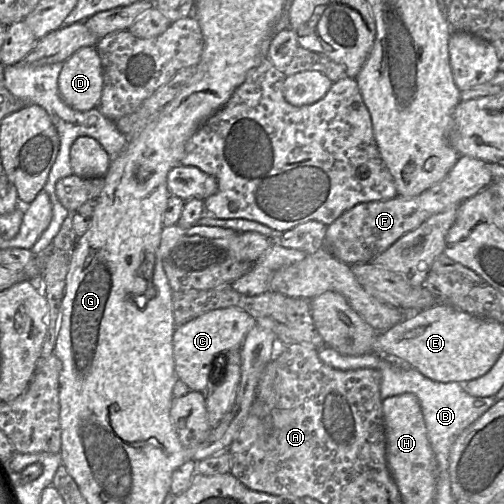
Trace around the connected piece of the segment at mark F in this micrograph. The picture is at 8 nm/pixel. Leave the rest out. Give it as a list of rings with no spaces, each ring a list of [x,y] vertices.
[[[460,155],[447,175],[438,183],[414,197],[401,197],[356,204],[326,228],[322,249],[349,264],[371,262],[398,238],[415,229],[429,217],[459,205],[493,181],[488,162]]]

